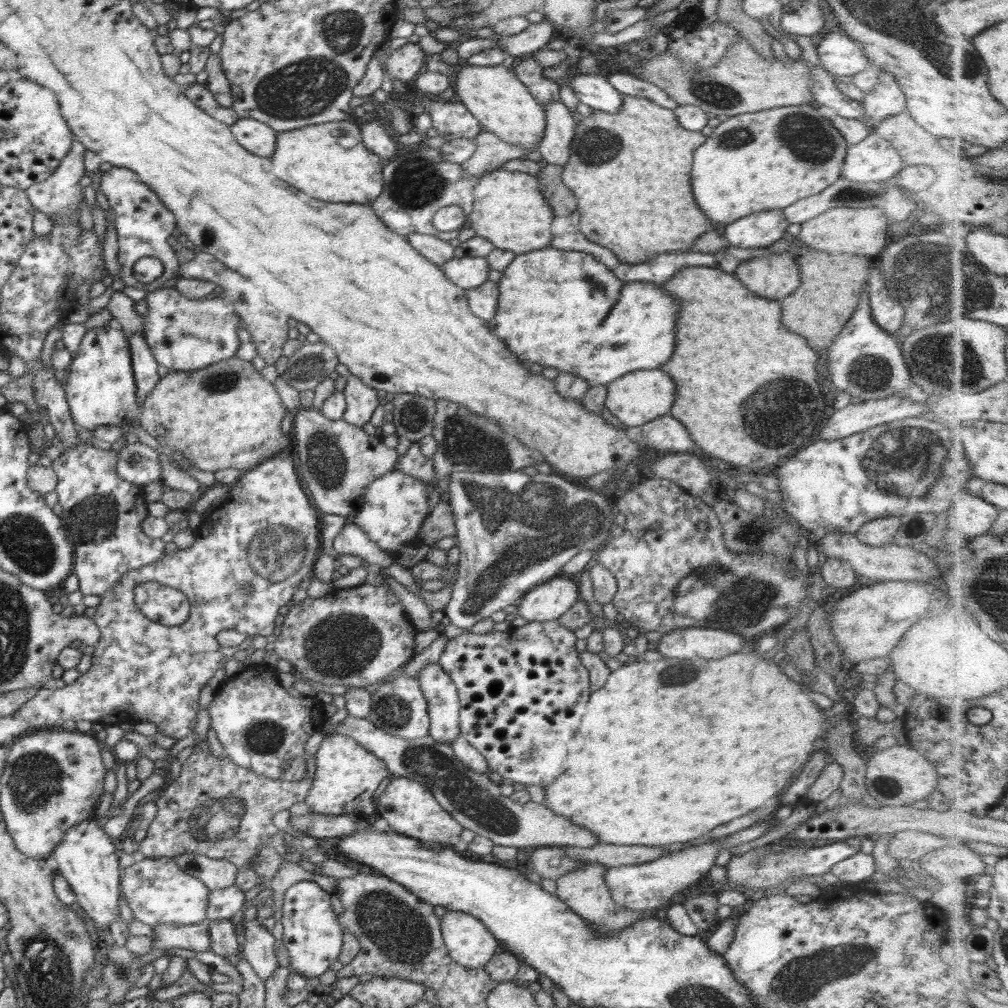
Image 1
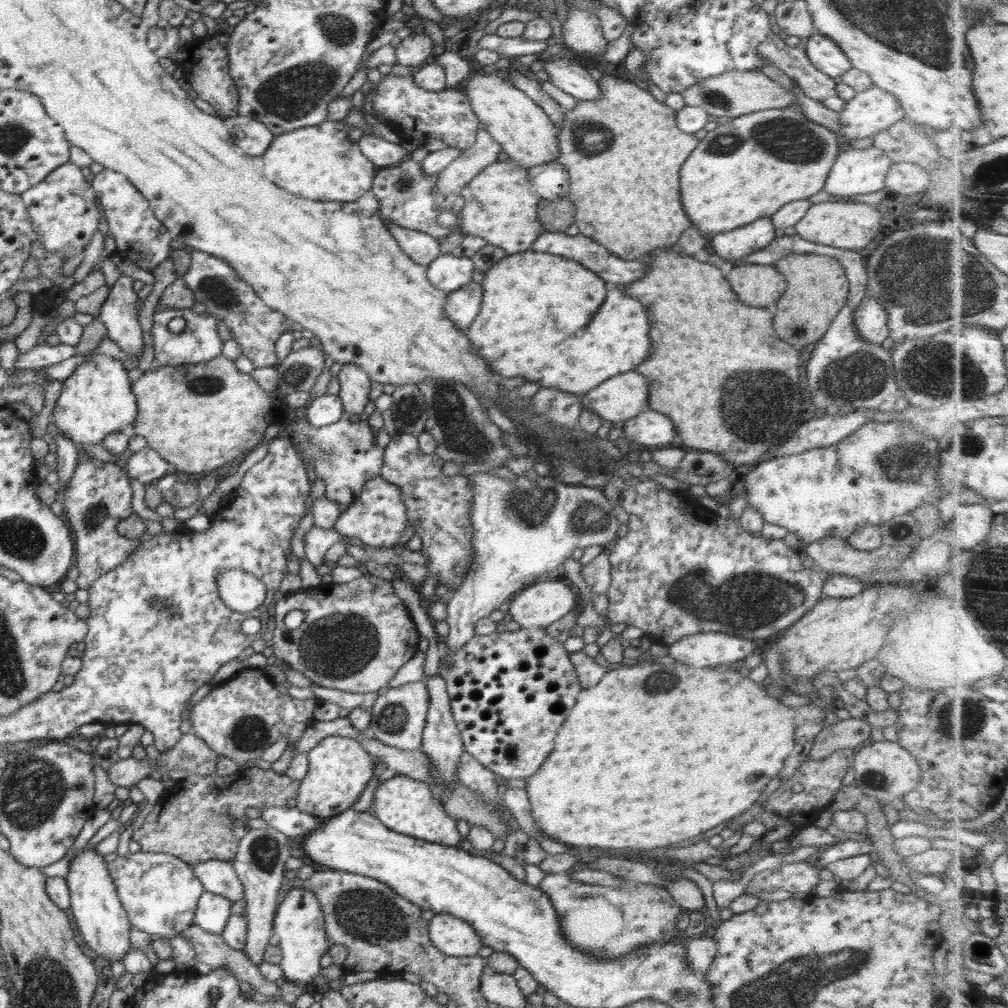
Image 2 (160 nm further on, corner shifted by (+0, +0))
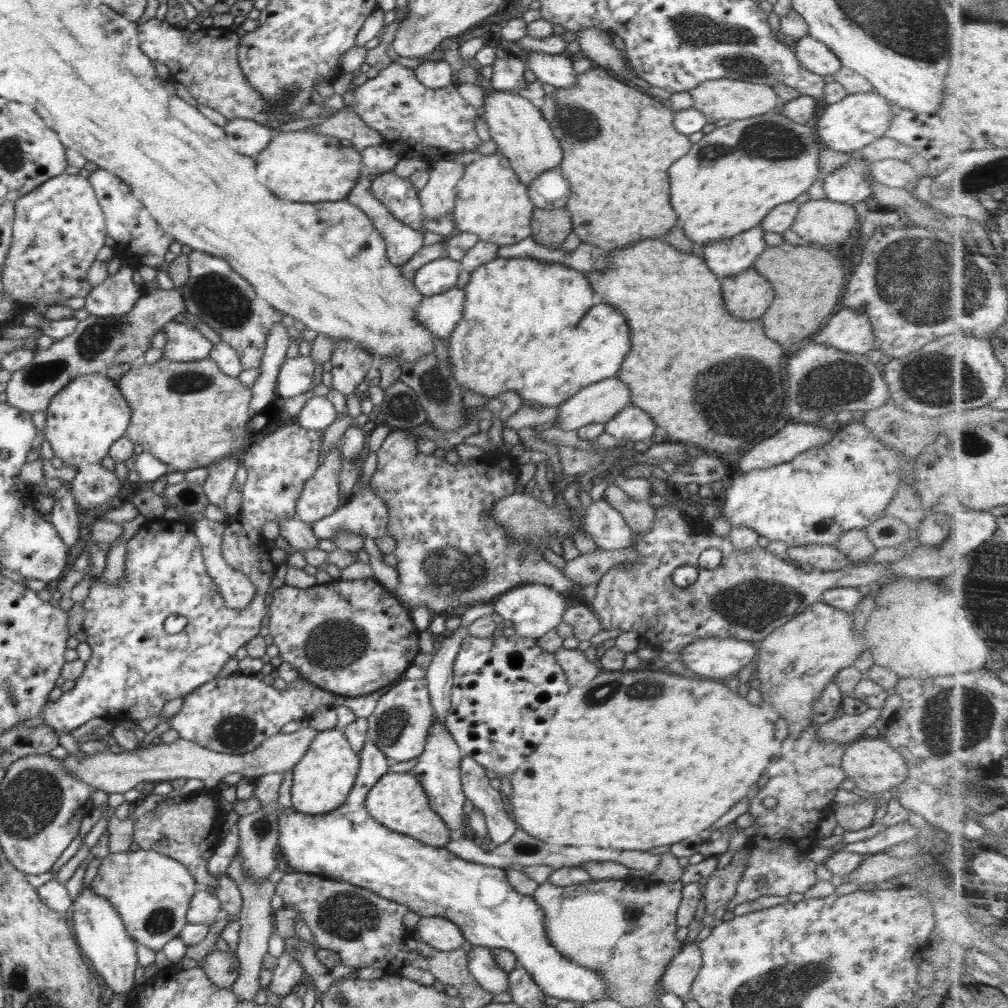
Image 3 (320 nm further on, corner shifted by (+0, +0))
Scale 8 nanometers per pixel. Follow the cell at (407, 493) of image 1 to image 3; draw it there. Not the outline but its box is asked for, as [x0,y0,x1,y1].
[309,486,389,539]

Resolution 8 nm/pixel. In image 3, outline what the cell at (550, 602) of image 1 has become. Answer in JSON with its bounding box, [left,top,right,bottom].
[492,584,568,640]

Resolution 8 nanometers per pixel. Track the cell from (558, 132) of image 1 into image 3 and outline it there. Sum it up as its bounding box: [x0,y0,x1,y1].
[490,55,528,90]

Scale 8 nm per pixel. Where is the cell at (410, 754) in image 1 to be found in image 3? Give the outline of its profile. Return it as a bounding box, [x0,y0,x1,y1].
[61,726,323,793]

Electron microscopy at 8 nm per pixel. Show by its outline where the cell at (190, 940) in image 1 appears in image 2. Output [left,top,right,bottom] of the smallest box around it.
[181,924,281,1000]

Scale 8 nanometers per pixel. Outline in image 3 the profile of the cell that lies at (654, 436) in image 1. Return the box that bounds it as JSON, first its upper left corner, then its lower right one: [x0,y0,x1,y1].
[604,404,660,442]

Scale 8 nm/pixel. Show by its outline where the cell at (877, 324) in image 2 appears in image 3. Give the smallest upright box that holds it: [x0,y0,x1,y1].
[810,307,875,354]

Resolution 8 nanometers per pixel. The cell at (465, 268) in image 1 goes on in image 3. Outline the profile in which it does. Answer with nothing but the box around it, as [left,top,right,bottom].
[415,258,462,297]

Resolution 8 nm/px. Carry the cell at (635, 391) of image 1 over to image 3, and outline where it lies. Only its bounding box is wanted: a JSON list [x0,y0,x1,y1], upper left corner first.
[556,377,630,430]

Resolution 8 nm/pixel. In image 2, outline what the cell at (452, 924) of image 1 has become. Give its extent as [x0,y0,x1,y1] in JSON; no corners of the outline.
[428,914,483,956]

